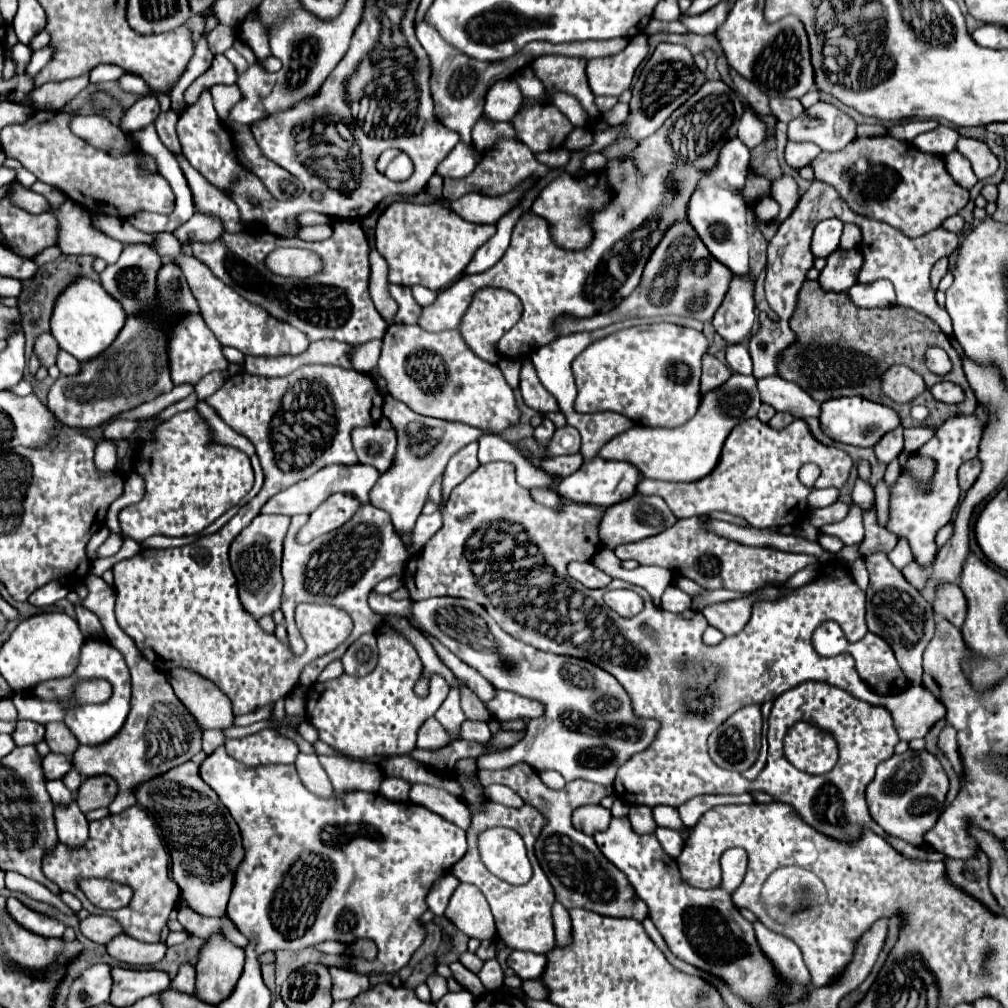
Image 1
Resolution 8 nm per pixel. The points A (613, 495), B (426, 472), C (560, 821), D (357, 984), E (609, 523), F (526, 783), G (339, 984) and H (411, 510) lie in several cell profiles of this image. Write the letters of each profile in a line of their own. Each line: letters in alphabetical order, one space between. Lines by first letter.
A
B H
C F
D G
E

